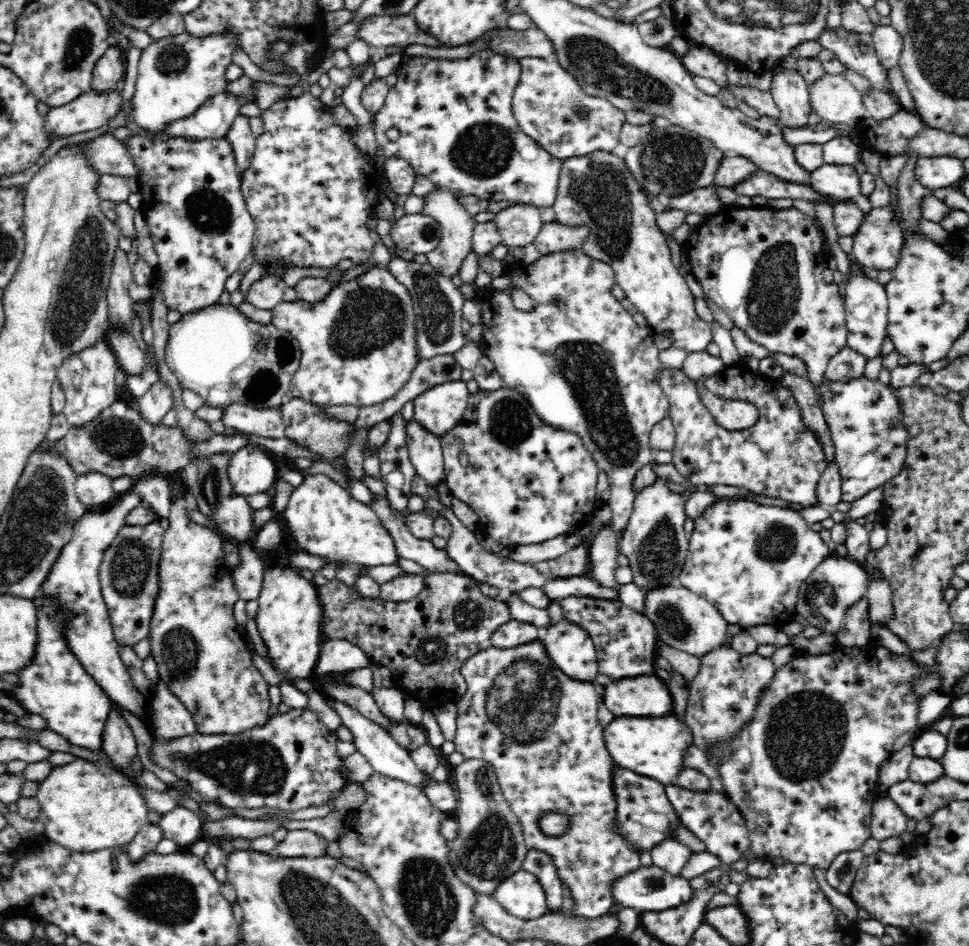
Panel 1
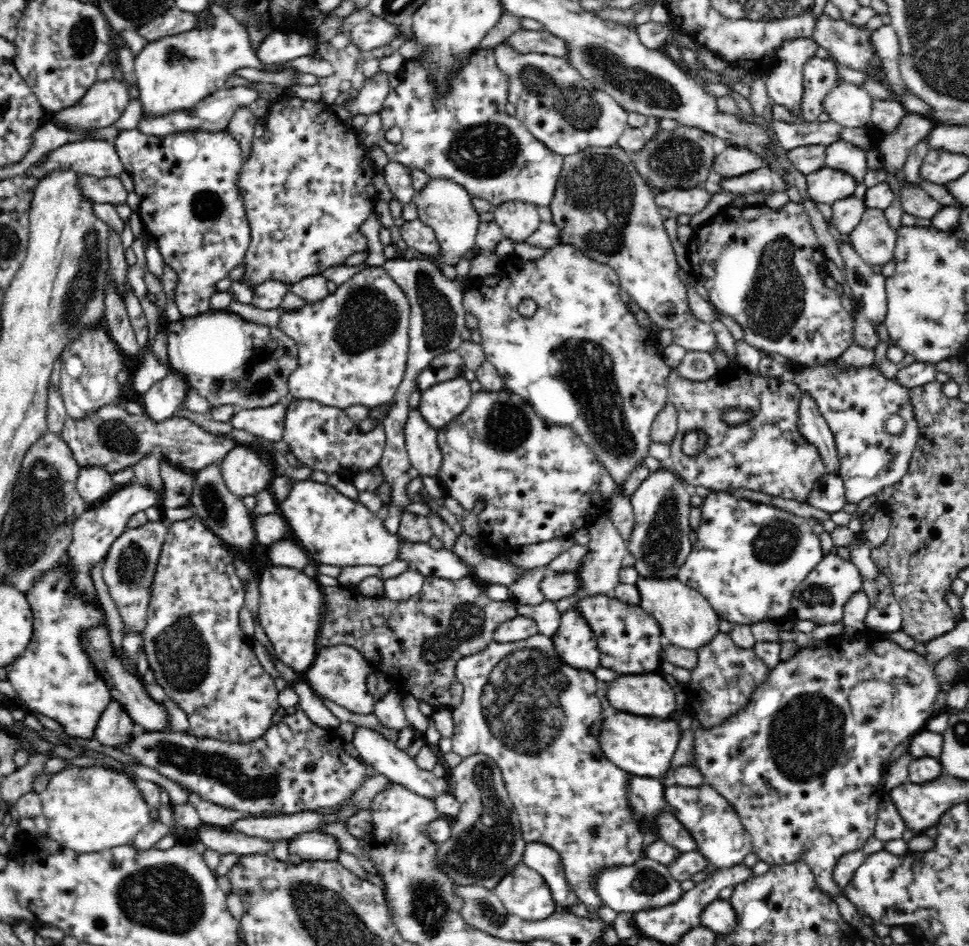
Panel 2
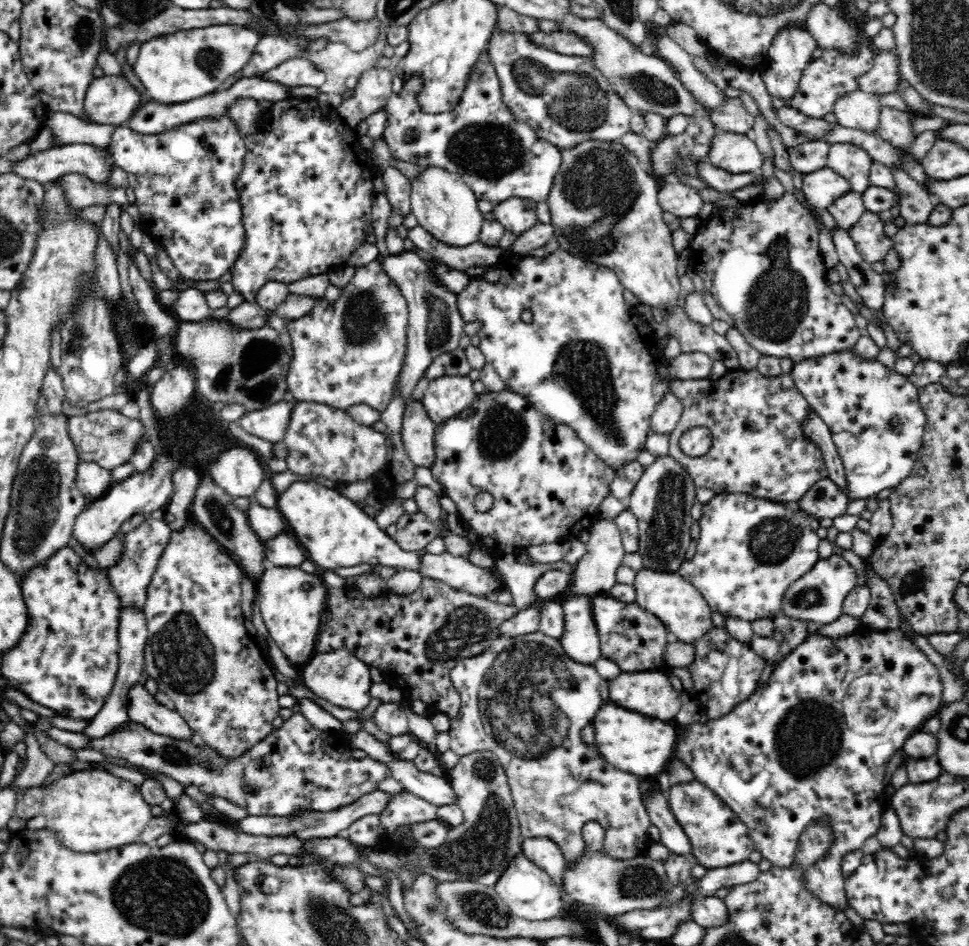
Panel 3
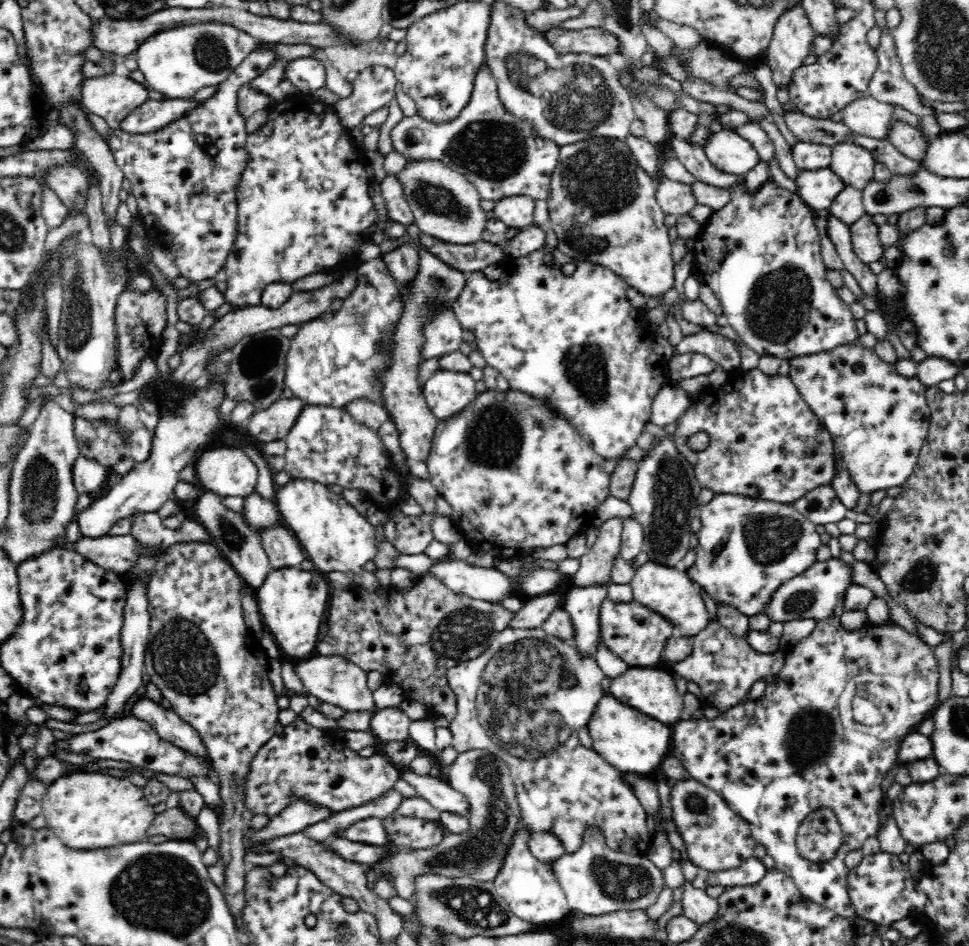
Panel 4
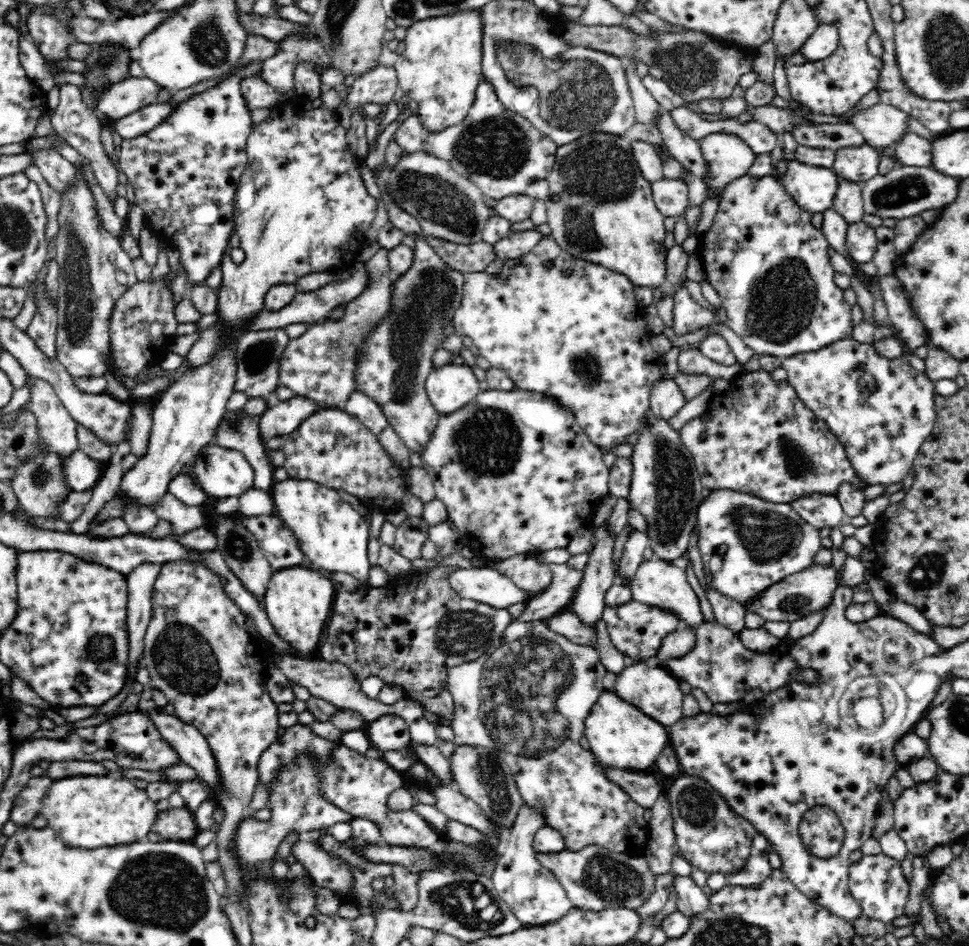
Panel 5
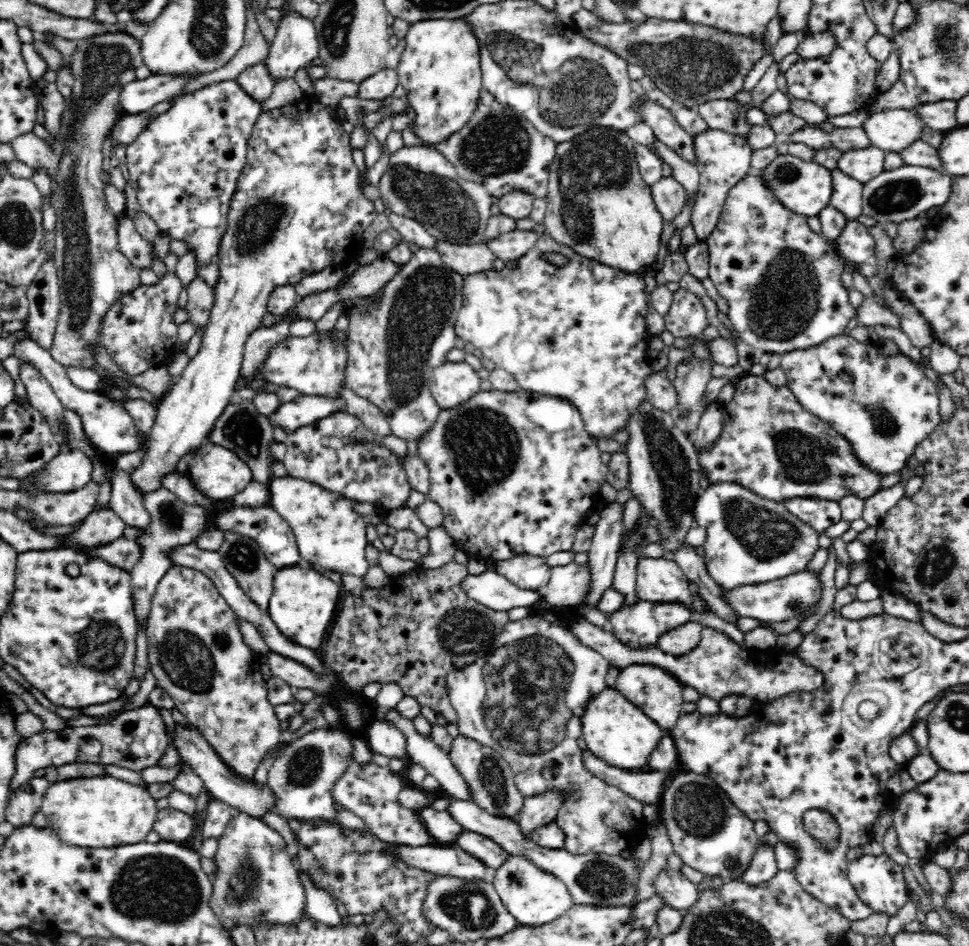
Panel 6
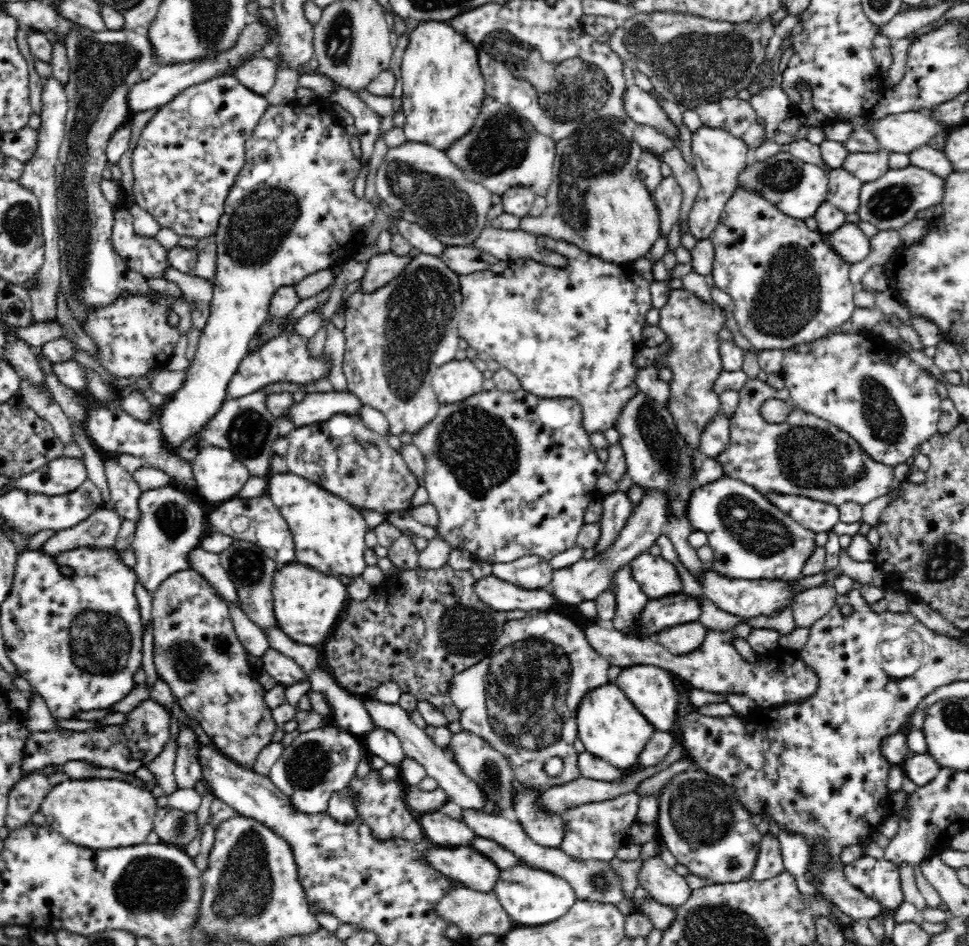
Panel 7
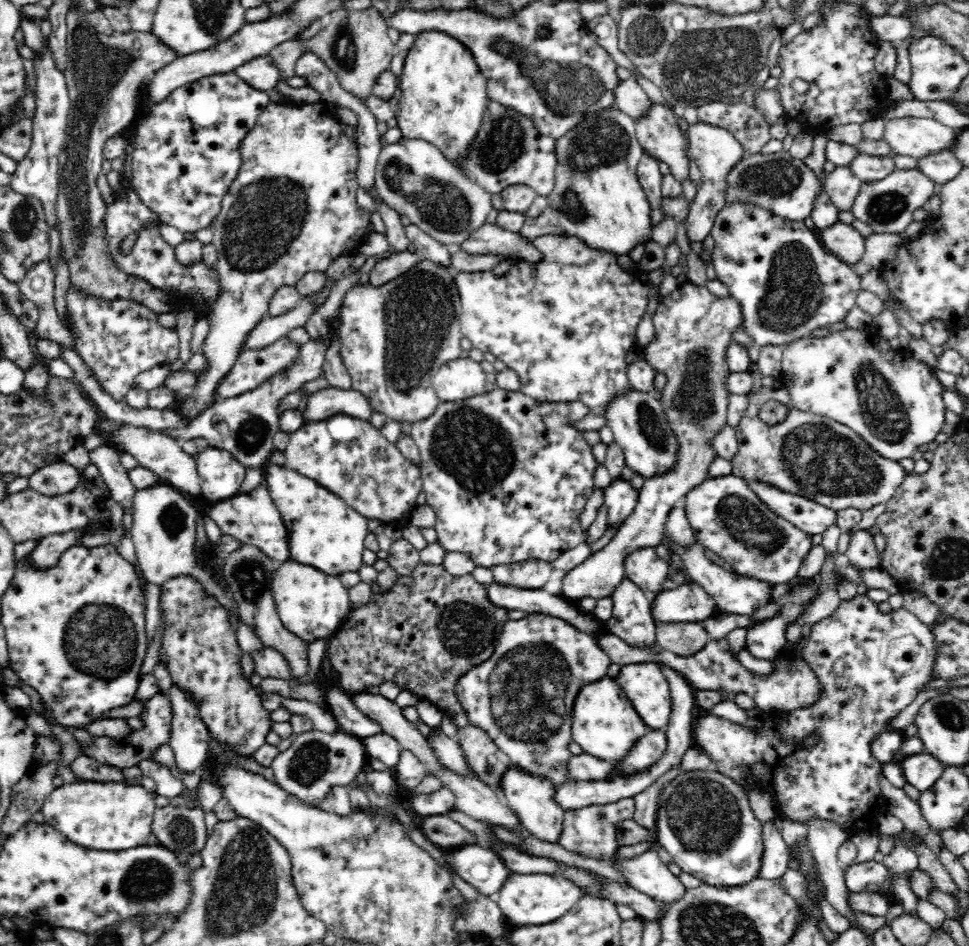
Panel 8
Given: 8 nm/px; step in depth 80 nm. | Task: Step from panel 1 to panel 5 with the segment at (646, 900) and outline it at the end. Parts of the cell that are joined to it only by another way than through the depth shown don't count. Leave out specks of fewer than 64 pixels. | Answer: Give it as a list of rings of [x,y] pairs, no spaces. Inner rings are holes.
[[[586,846],[578,852],[537,852],[534,857],[562,884],[572,907],[599,912],[608,908],[639,908],[654,892],[657,877],[652,875],[644,855],[615,853],[604,847]]]

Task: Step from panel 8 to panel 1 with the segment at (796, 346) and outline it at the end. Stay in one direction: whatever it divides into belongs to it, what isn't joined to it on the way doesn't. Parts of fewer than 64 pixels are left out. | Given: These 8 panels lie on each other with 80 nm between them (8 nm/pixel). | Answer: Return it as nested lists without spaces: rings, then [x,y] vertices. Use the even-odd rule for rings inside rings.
[[[865,374],[842,382],[834,382],[824,376],[822,382],[810,383],[816,391],[834,442],[835,464],[842,478],[843,501],[854,502],[876,488],[883,488],[890,480],[896,480],[896,476],[902,474],[910,448],[910,435],[902,424],[902,401],[895,393],[898,388]]]

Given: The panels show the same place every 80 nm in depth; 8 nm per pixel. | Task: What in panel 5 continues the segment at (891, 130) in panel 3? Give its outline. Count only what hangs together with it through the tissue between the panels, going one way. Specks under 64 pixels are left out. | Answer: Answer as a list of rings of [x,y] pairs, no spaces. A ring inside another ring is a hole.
[[[914,132],[906,133],[894,149],[901,166],[933,166],[932,143]]]

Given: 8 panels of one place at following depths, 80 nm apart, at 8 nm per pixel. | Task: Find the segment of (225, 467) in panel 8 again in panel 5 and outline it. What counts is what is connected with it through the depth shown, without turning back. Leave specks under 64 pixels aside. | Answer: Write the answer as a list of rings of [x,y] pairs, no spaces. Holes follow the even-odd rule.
[[[214,442],[202,448],[194,458],[189,474],[214,500],[240,496],[254,485],[254,472],[246,458],[236,450],[221,448]]]

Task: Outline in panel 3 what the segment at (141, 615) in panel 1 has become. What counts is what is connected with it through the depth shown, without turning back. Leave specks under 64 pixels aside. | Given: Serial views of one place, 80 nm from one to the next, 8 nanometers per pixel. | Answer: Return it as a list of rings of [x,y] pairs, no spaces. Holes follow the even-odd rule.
[[[148,514],[133,531],[124,535],[124,545],[126,545],[124,556],[117,565],[107,569],[108,576],[111,578],[111,587],[119,594],[123,608],[145,606],[148,585],[173,532],[164,519],[156,519]]]

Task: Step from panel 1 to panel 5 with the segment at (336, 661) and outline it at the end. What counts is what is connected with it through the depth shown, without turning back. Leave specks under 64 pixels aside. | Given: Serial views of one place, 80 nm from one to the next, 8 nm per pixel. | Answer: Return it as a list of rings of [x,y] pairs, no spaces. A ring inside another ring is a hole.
[[[276,655],[273,664],[282,671],[282,674],[294,685],[304,687],[310,691],[312,696],[324,698],[330,704],[334,704],[338,710],[355,710],[364,716],[367,724],[384,715],[396,715],[402,717],[406,722],[412,722],[424,717],[424,707],[415,700],[404,698],[398,700],[396,704],[384,704],[377,698],[370,699],[362,692],[356,675],[342,663],[330,663],[317,657],[316,659],[298,659],[290,655]]]

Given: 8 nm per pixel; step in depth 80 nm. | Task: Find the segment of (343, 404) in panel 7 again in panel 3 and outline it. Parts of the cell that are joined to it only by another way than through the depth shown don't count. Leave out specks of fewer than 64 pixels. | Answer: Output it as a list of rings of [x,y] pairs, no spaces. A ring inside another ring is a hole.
[[[282,400],[269,408],[248,411],[240,424],[246,432],[262,440],[272,444],[280,442],[286,435],[296,403],[294,400]]]

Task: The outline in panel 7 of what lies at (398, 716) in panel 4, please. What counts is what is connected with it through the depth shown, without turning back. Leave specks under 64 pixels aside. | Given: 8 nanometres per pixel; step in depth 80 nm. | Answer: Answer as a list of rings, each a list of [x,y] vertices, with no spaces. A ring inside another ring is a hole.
[[[376,727],[363,738],[366,751],[372,756],[380,756],[386,764],[398,765],[405,752],[401,747],[399,738],[394,733]]]

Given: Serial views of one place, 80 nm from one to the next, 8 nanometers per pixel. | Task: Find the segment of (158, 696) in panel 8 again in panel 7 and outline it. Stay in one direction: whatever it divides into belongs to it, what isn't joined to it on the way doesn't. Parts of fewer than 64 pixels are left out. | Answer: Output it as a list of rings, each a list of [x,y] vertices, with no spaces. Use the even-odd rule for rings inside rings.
[[[150,697],[127,713],[129,722],[110,725],[101,731],[33,732],[25,744],[25,755],[21,769],[24,774],[39,771],[50,764],[64,764],[68,760],[86,760],[98,766],[113,767],[120,772],[134,773],[152,762],[170,740],[171,711]]]

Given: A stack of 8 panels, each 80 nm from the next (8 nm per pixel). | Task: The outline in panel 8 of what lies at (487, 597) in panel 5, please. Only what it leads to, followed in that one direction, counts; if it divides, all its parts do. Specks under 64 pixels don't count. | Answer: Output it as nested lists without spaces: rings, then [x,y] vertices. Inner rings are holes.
[[[492,579],[486,588],[486,592],[490,602],[492,602],[494,606],[498,606],[498,608],[504,608],[508,611],[521,610],[525,614],[547,614],[554,618],[562,619],[568,624],[574,625],[574,628],[580,630],[580,632],[588,633],[588,635],[596,638],[606,631],[604,628],[604,622],[598,620],[592,614],[585,612],[583,609],[581,609],[577,602],[572,602],[561,594],[551,594],[545,589],[523,589],[510,585],[504,586],[498,584]]]

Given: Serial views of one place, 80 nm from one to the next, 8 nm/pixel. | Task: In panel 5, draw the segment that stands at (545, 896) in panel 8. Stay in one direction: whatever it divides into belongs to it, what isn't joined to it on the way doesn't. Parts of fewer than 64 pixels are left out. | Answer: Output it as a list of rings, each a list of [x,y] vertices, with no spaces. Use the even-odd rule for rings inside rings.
[[[524,803],[512,824],[506,843],[500,849],[491,877],[498,895],[523,926],[537,927],[555,922],[573,908],[562,884],[534,857],[535,834],[544,826],[546,824],[543,812]]]

